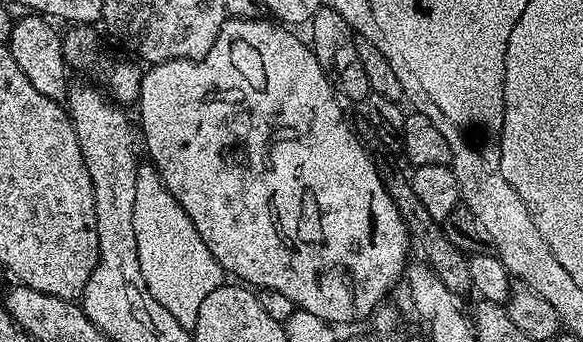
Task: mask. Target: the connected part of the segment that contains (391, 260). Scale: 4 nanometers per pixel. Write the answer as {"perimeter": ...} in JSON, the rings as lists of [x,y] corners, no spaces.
{"perimeter":[[[229,17],[221,25],[221,33],[217,33],[217,41],[205,58],[198,61],[175,60],[152,66],[148,70],[151,72],[147,71],[142,76],[137,100],[139,119],[143,122],[142,142],[143,139],[147,142],[147,151],[152,159],[150,162],[158,171],[167,191],[194,221],[197,233],[201,233],[205,245],[209,245],[213,257],[222,265],[228,276],[236,275],[239,278],[236,280],[255,289],[270,289],[277,293],[285,293],[285,297],[289,297],[289,301],[293,301],[299,311],[313,313],[313,317],[321,317],[332,325],[355,323],[358,319],[370,320],[376,308],[386,300],[383,298],[398,283],[400,286],[407,269],[409,236],[403,218],[397,205],[393,205],[377,173],[371,152],[367,150],[361,139],[359,143],[354,129],[347,124],[347,119],[339,108],[340,100],[337,98],[337,92],[321,69],[314,51],[304,40],[302,43],[291,32],[294,30],[275,21],[266,23],[265,20],[266,18],[263,17],[258,19]]]}

